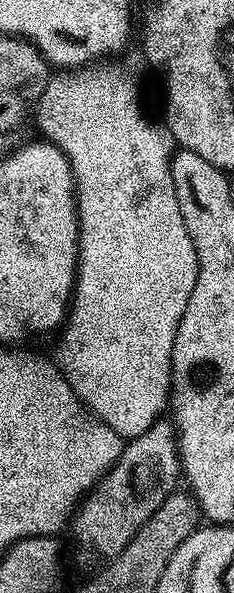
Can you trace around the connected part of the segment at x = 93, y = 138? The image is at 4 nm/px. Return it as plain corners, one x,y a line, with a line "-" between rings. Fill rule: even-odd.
100,62
95,66
85,66
75,70
64,70
53,75
36,101
34,117
40,127
39,135
43,139
57,144
72,164
72,178
76,181
76,216
80,219
80,260
76,264
76,286
72,293
72,303
68,315
59,329
60,341
56,344
55,363
58,365
63,379
76,392
81,405
99,423
110,426
122,438
131,438
138,434
146,434
150,426
165,415
166,405
170,400
170,389
173,387
172,351
174,338
178,334
178,326
182,322
182,314
186,310
186,302
190,302
190,294
194,290
194,282
198,278
200,263
194,250
194,242
190,242
190,234
186,234
186,226
182,222
182,210
178,210
178,198
174,194
174,178
172,177
172,152
168,148
169,141
144,117
140,109
140,96
136,93
136,80
128,72
123,72
112,62

